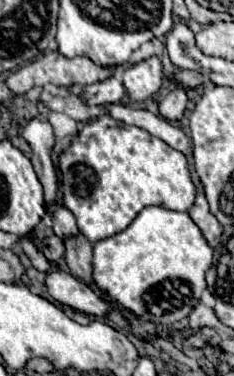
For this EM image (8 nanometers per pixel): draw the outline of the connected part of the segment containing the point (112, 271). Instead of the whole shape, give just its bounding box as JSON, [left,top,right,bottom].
[93,207,213,325]

